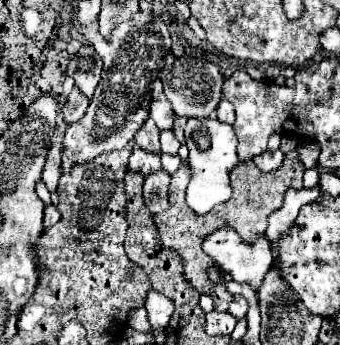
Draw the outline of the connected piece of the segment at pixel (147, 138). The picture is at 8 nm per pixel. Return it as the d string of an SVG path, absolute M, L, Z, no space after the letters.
M150 117L144 121L140 131L136 133L134 141L148 153L160 153L160 129L156 127L154 121L150 121Z

